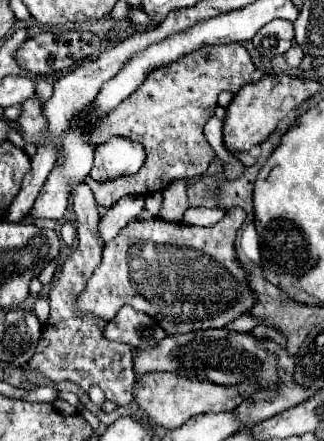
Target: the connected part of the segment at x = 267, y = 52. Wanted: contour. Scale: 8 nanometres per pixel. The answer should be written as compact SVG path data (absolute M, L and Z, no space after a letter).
M273 19L255 33L253 45L261 53L261 57L273 59L277 53L283 55L289 51L293 37L295 37L295 33L293 33L291 21Z

